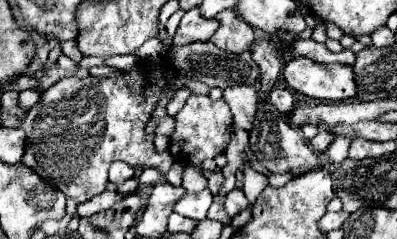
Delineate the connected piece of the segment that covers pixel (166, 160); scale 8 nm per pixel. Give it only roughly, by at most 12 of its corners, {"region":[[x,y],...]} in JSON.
{"region":[[162,63],[60,79],[24,117],[22,163],[78,203],[108,167],[156,167],[144,133],[168,89]]}

